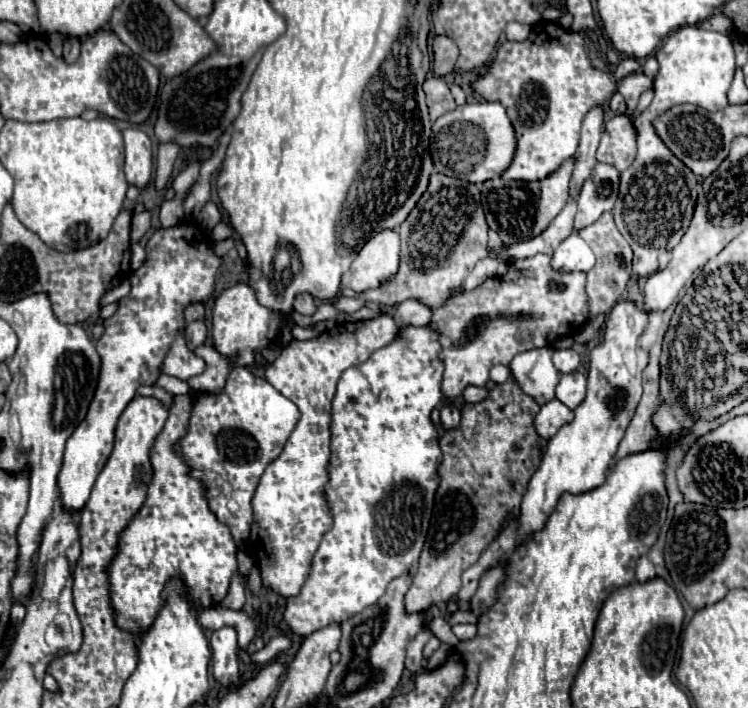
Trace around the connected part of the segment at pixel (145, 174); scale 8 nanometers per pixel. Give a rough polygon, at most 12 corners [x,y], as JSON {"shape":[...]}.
{"shape":[[124,129],[128,183],[152,175],[152,143],[140,129]]}

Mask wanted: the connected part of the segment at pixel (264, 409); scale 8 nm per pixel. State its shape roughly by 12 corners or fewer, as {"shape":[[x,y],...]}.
{"shape":[[248,367],[194,399],[174,453],[238,545],[300,411]]}

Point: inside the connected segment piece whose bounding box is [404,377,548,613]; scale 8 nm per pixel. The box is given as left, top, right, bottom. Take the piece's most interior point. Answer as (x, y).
(487, 462)

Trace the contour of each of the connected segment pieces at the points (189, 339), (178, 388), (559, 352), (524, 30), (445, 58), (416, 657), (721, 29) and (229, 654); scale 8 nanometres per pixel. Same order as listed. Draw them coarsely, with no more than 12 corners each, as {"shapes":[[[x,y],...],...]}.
{"shapes":[[[202,321],[188,323],[184,331],[188,349],[206,341],[208,329]],[[161,374],[154,386],[173,395],[188,394],[187,382]],[[556,349],[554,365],[560,373],[572,373],[580,365],[574,349]],[[510,23],[506,27],[508,41],[528,39],[532,27],[522,23]],[[436,37],[434,73],[440,77],[454,71],[458,59],[450,37]],[[428,625],[410,641],[406,667],[412,673],[422,669],[422,649],[432,637]],[[716,13],[704,21],[704,29],[726,33],[732,21]],[[236,629],[210,637],[212,675],[224,687],[240,683]]]}

